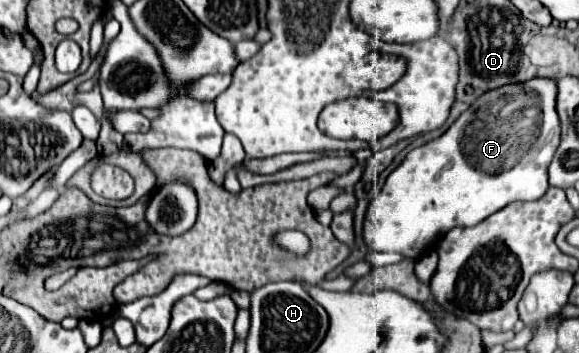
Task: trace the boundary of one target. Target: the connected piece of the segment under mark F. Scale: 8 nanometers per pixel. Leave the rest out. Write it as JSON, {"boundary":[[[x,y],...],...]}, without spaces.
{"boundary":[[[530,78],[526,82],[488,90],[478,96],[442,136],[408,152],[402,164],[386,178],[382,192],[370,204],[364,226],[368,248],[374,252],[398,252],[416,260],[428,254],[436,240],[456,226],[476,226],[512,202],[540,200],[550,188],[548,166],[560,146],[556,96],[558,88],[554,78]]]}

